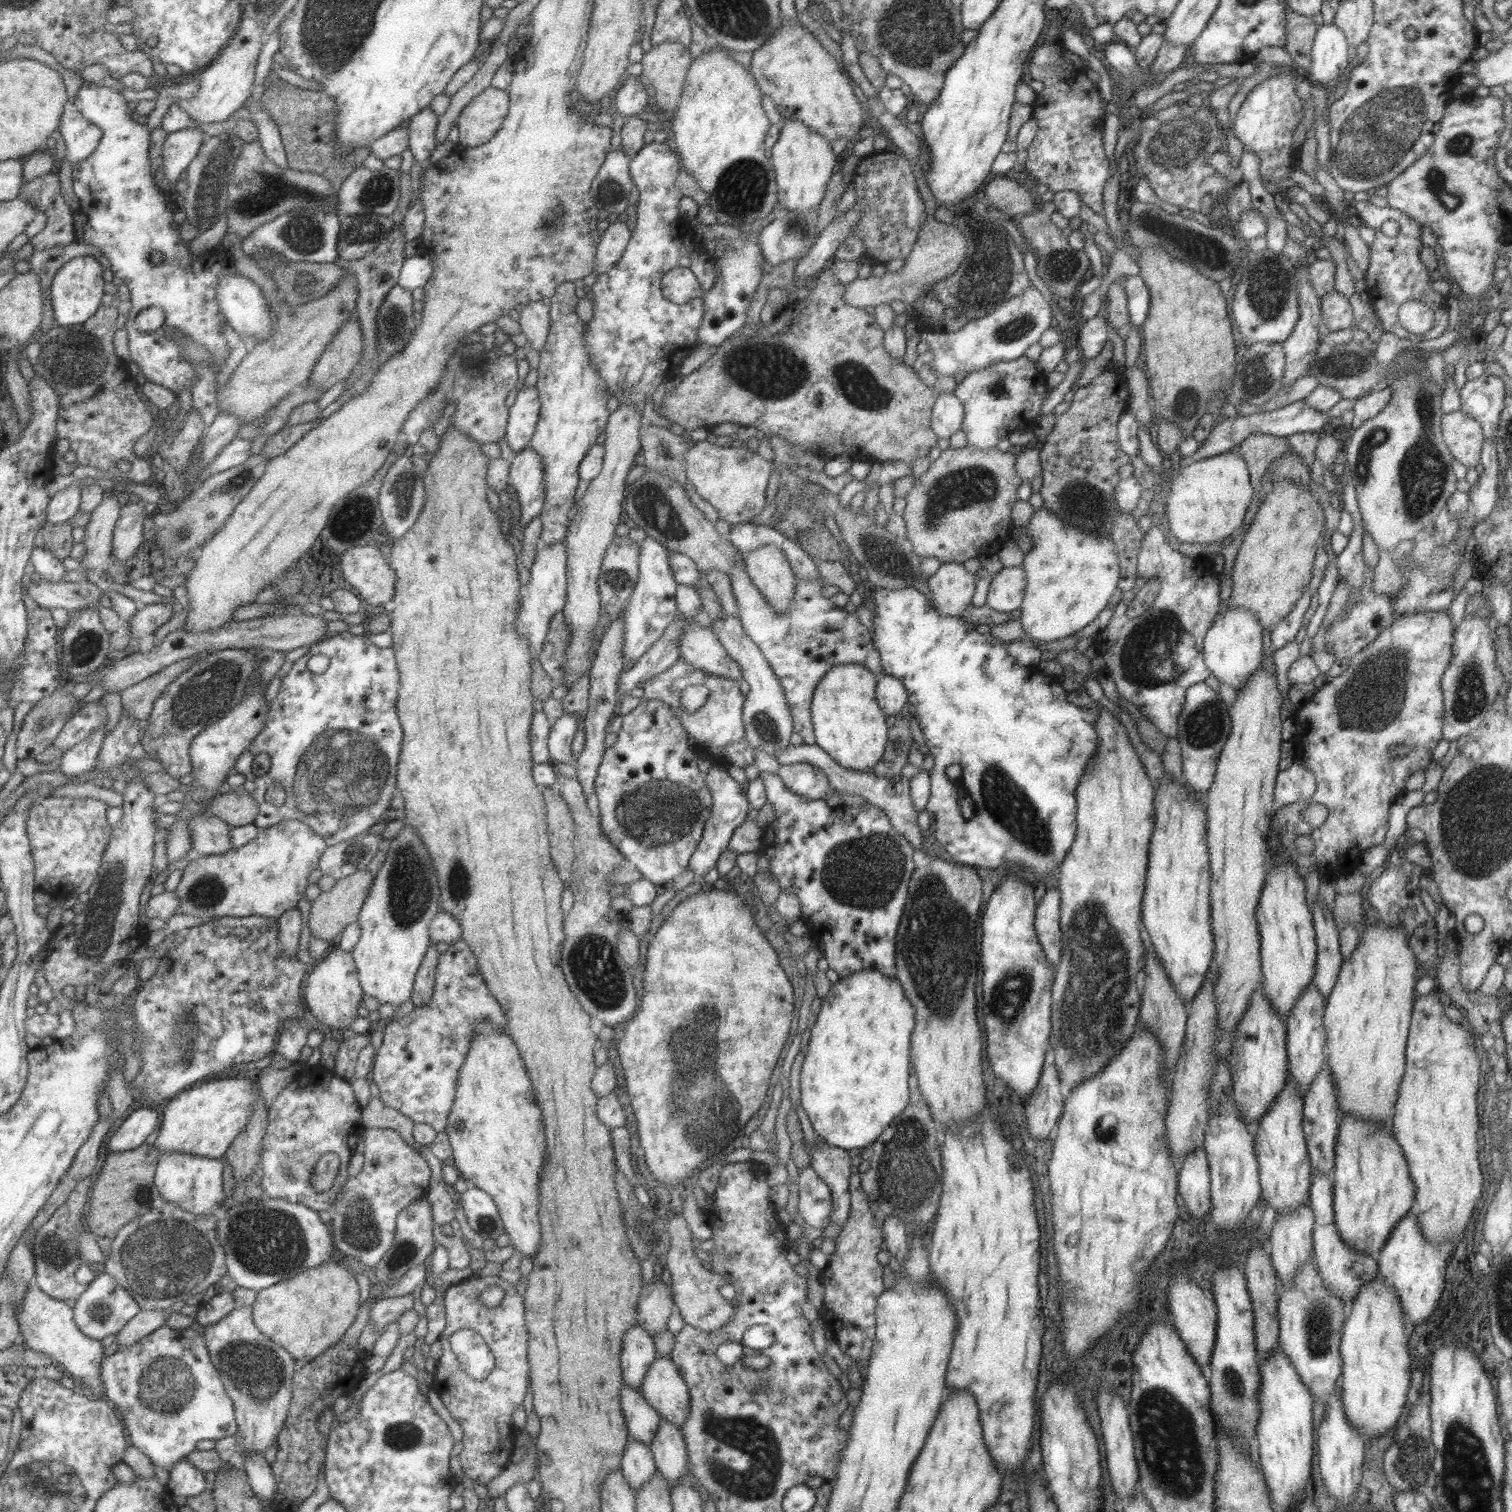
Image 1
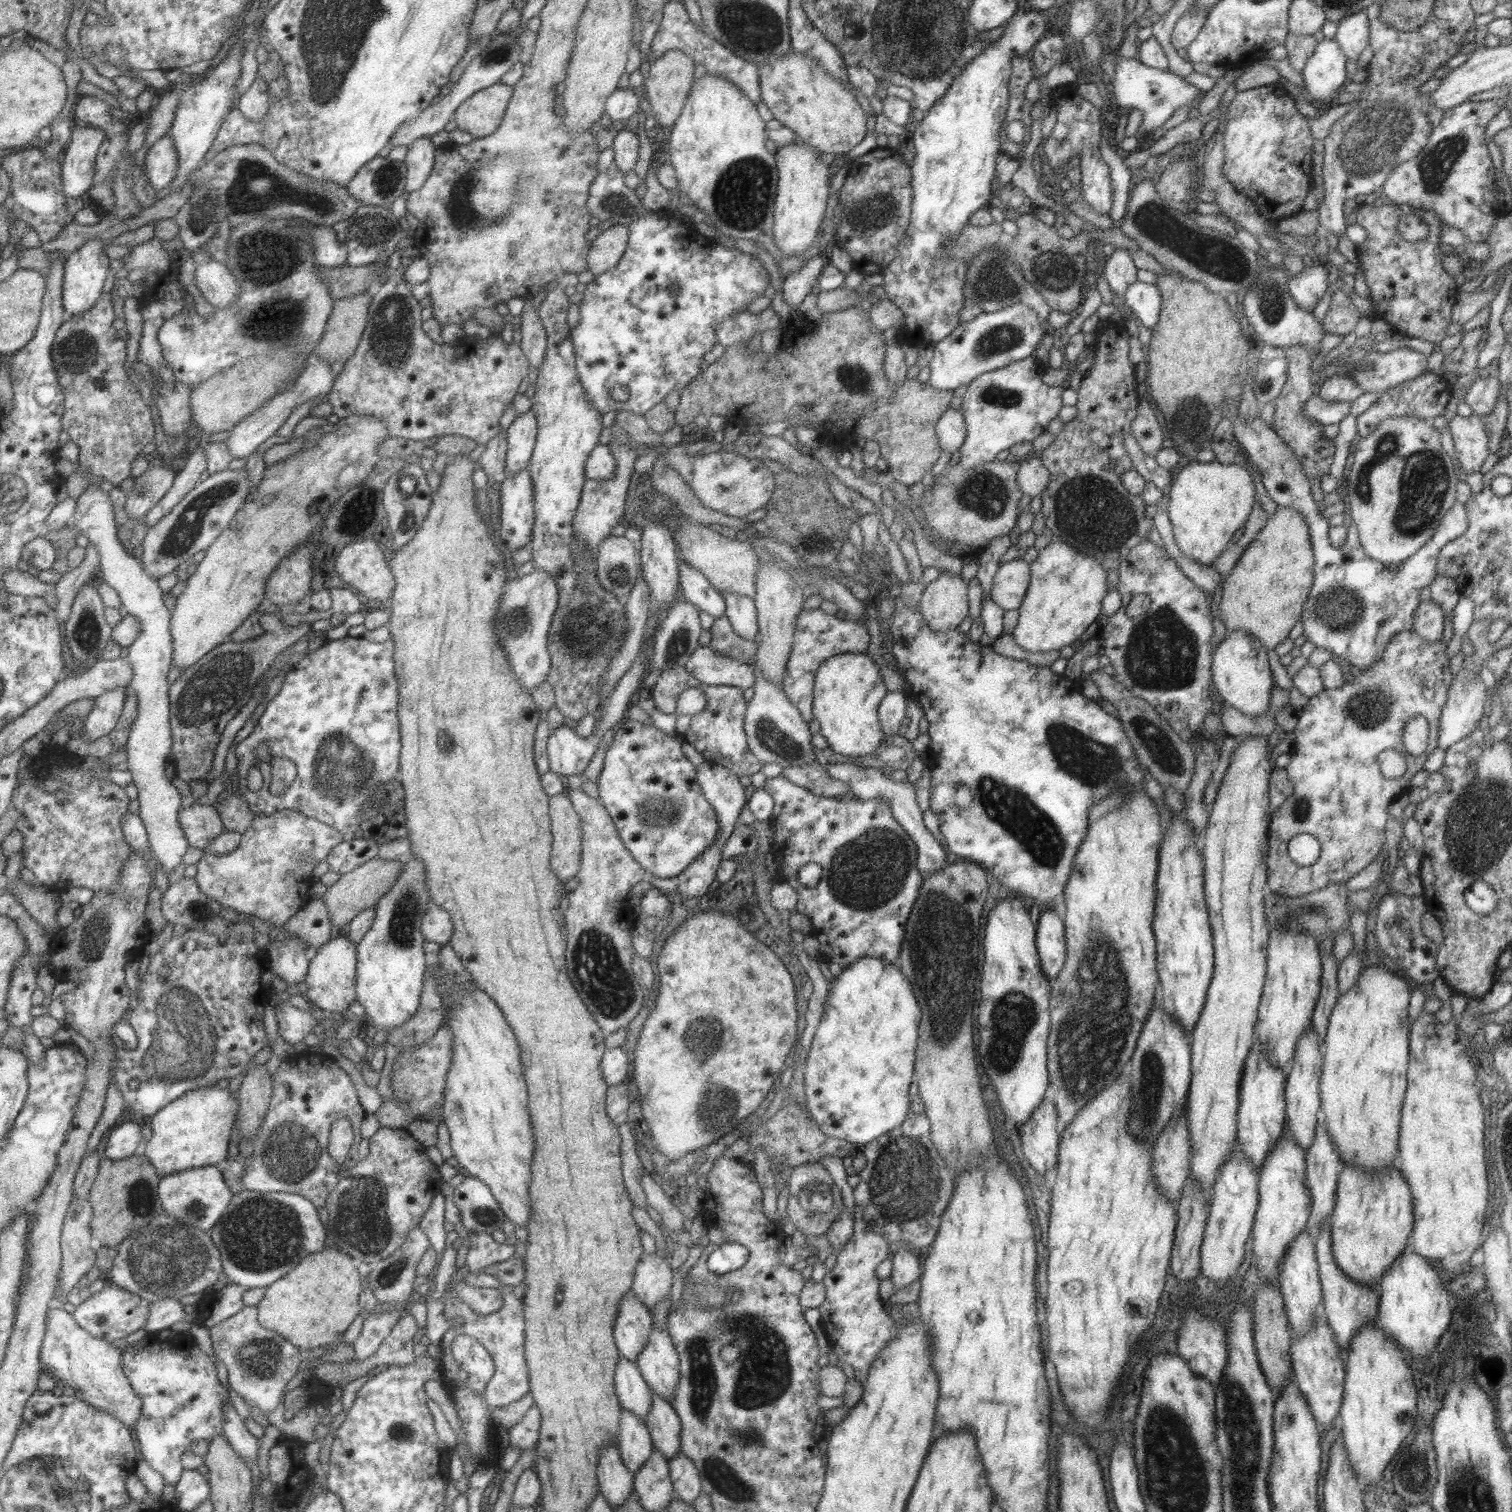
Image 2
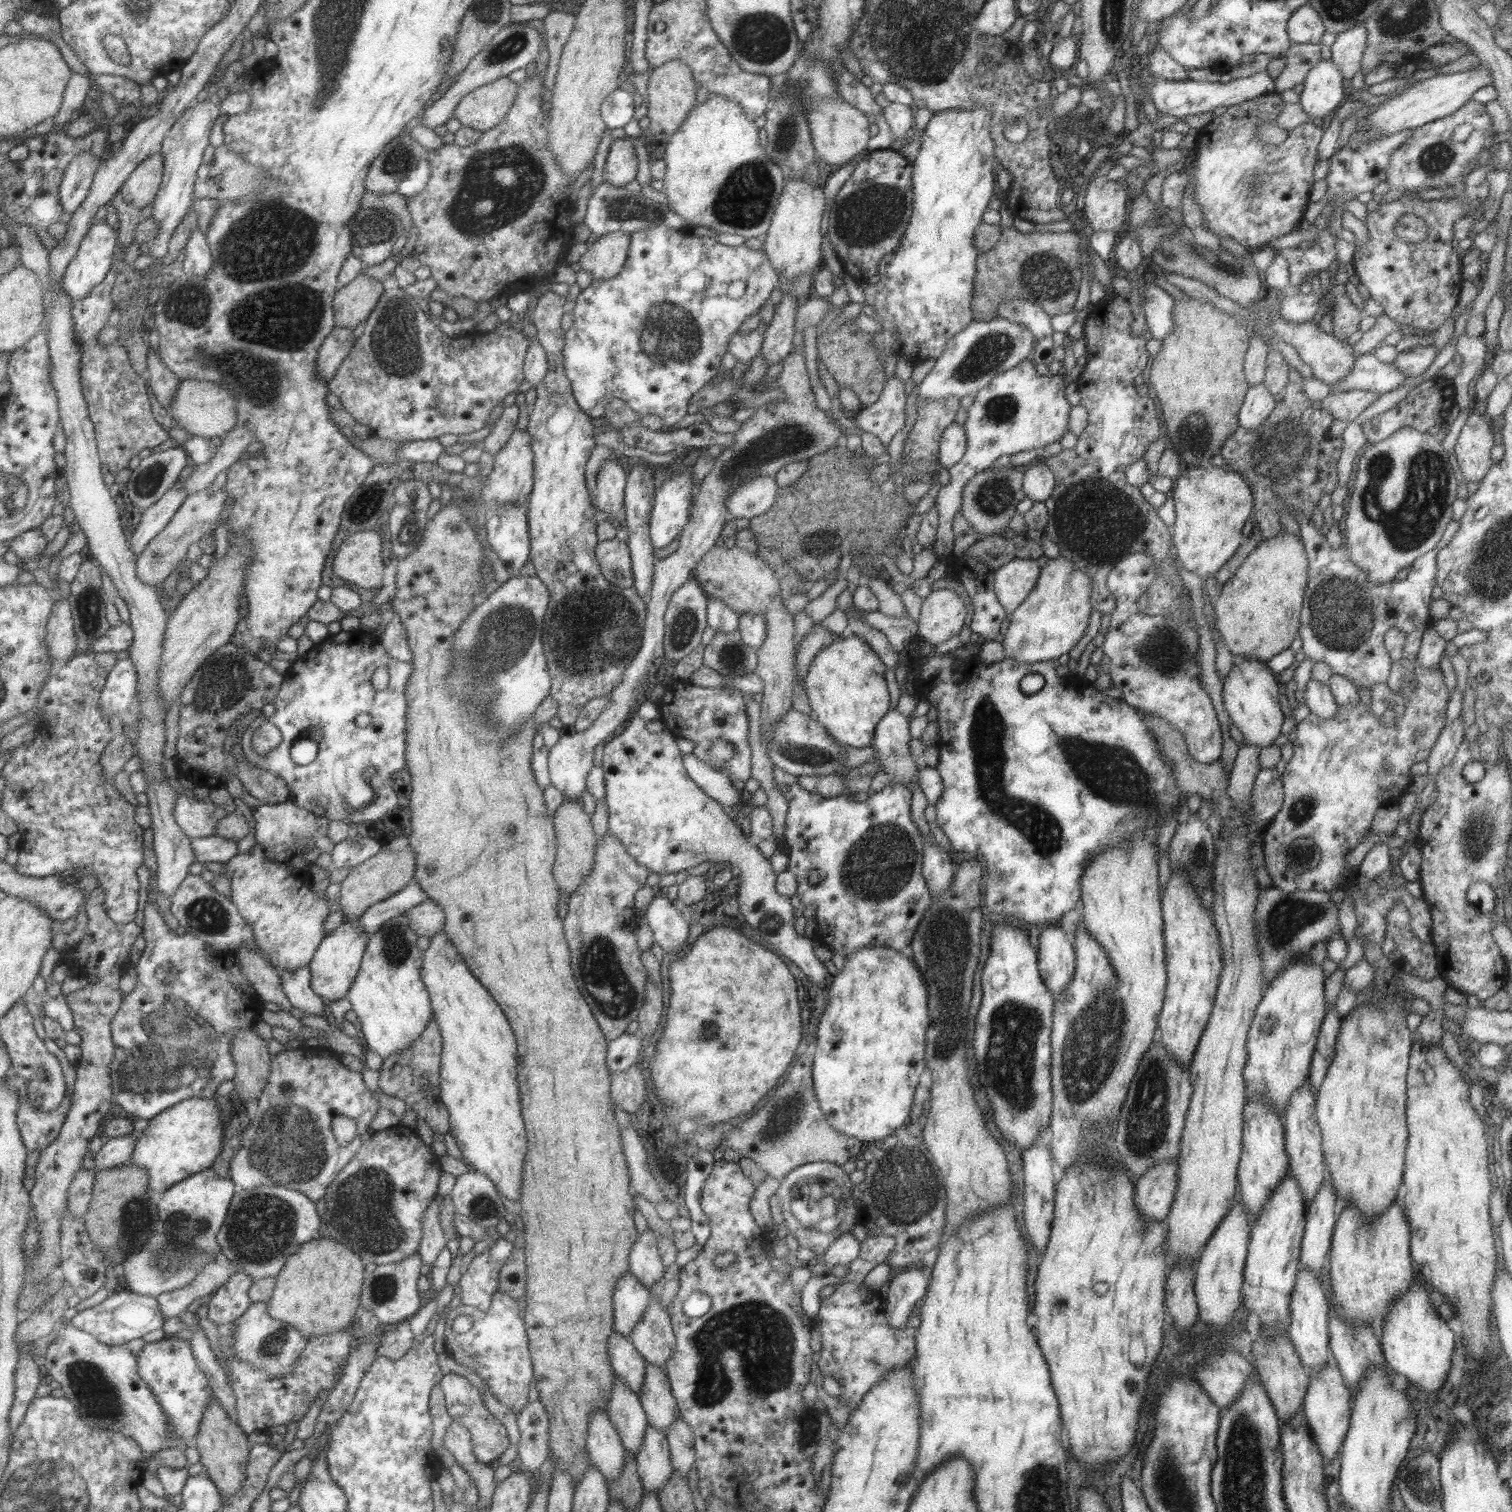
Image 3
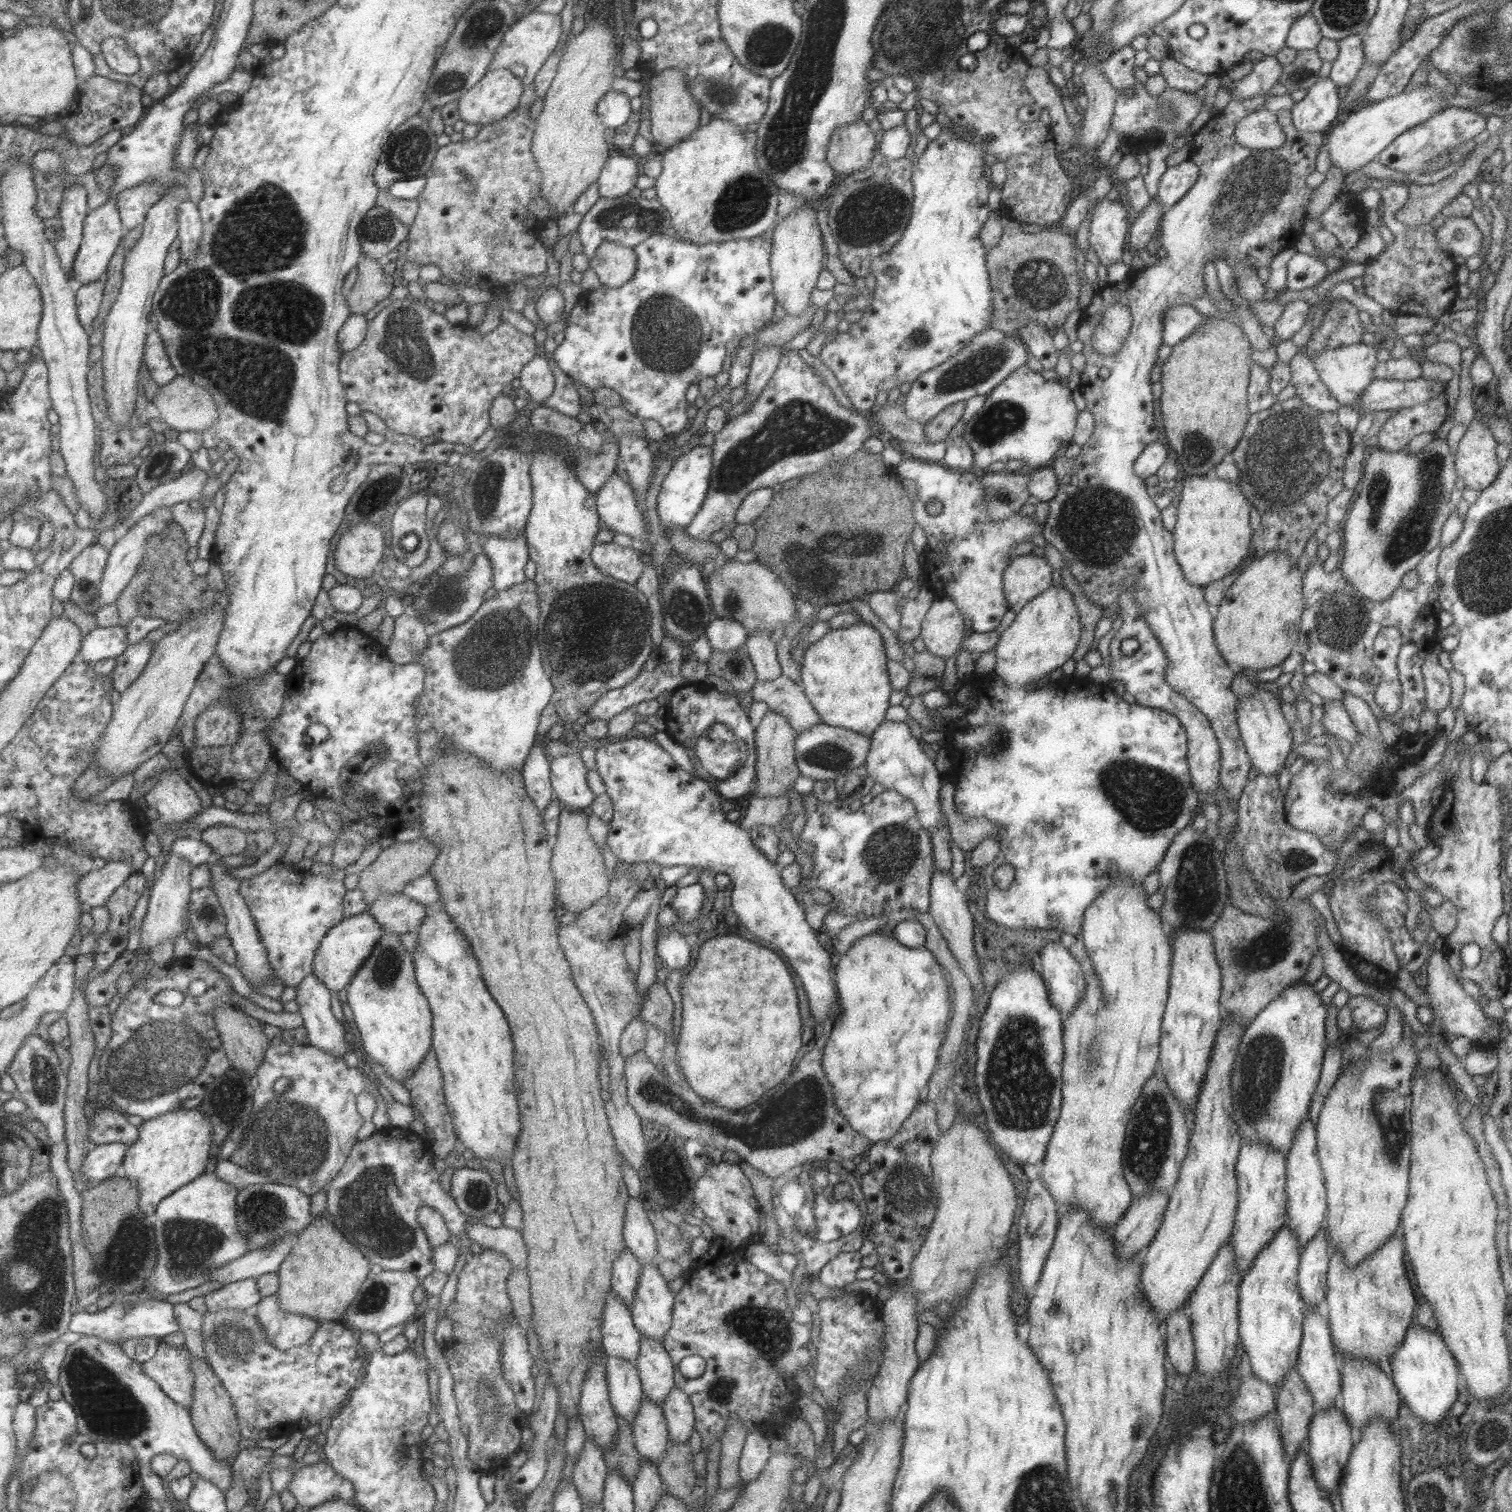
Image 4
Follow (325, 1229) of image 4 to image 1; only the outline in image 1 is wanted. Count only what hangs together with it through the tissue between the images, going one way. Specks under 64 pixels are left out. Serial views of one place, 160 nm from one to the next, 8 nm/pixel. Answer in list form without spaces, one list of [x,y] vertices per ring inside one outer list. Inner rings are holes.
[[[336,1259],[258,1291],[253,1304],[256,1325],[287,1348],[295,1360],[312,1361],[335,1345],[352,1326],[359,1308],[359,1289],[354,1275],[341,1259]]]

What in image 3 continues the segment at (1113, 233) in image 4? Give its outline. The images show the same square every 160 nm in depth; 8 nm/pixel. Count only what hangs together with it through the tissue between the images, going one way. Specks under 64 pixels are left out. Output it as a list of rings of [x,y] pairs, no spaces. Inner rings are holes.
[[[1105,176],[1087,181],[1084,217],[1094,232],[1121,231],[1125,222],[1125,186],[1107,180]]]

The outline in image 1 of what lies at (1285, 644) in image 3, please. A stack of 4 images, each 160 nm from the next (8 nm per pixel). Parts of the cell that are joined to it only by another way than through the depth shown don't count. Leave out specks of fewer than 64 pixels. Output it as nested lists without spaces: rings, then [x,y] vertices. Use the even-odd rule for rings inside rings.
[[[1291,479],[1271,483],[1271,491],[1262,498],[1234,558],[1230,574],[1233,585],[1226,602],[1251,611],[1262,628],[1267,630],[1291,610],[1311,578],[1311,566],[1324,517],[1319,502],[1309,492],[1309,489]]]

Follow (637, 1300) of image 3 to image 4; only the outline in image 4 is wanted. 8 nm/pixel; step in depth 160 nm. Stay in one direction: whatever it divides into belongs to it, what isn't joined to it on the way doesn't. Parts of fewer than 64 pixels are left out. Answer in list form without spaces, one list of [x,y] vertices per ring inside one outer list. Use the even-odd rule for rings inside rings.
[[[627,1249],[623,1250],[623,1253],[611,1266],[610,1288],[612,1294],[629,1309],[632,1307],[639,1273],[641,1273],[641,1265]]]

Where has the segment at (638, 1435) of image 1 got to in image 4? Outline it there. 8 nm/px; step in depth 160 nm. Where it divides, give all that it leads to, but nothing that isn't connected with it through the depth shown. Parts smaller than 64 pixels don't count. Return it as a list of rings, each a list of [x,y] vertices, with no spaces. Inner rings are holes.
[[[612,1291],[606,1298],[600,1325],[605,1356],[614,1356],[635,1363],[642,1336],[633,1326],[630,1309],[612,1294]]]

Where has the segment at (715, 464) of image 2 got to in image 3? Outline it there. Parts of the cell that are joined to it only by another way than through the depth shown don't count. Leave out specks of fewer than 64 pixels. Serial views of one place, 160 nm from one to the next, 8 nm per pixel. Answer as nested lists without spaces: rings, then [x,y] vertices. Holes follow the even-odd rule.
[[[755,475],[739,483],[724,500],[724,507],[734,518],[749,518],[771,508],[777,496],[773,475]]]

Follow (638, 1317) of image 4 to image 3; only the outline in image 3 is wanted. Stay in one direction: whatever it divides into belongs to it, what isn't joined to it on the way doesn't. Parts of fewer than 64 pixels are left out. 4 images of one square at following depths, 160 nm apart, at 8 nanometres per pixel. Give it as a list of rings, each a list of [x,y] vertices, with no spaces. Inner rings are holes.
[[[652,1295],[629,1339],[646,1364],[665,1369],[676,1342],[667,1310]]]

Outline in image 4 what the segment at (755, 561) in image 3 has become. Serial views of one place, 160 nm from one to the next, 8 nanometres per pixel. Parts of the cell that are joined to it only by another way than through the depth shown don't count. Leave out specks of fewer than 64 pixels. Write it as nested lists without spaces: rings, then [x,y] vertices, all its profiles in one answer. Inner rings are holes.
[[[727,561],[721,566],[715,566],[705,581],[713,616],[735,619],[742,624],[747,634],[755,629],[772,632],[777,624],[789,623],[798,604],[785,583],[770,568],[757,561]]]

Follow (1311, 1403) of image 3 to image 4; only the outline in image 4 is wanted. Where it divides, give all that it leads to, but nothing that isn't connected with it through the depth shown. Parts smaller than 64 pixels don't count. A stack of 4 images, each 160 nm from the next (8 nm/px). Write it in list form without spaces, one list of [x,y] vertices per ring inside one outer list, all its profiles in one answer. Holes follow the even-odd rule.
[[[1336,1406],[1327,1408],[1327,1410],[1319,1410],[1310,1420],[1306,1432],[1305,1449],[1310,1458],[1314,1478],[1324,1491],[1339,1487],[1338,1480],[1342,1477],[1342,1470],[1354,1441],[1355,1435],[1348,1420],[1337,1410]]]

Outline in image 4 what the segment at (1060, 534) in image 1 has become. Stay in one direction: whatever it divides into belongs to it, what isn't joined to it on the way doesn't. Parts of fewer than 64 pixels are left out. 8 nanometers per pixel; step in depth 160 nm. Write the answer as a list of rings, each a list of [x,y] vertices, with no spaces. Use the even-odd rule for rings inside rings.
[[[1051,583],[1045,591],[1028,600],[998,636],[993,648],[995,675],[1005,686],[1025,687],[1039,681],[1072,658],[1079,643],[1081,627],[1073,595],[1064,586]]]

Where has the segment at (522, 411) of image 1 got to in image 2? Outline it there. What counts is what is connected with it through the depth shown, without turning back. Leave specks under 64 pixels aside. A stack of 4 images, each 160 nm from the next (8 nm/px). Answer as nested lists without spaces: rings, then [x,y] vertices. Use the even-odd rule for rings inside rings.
[[[528,409],[518,414],[505,430],[506,465],[502,477],[527,468],[535,446],[536,428],[534,412]]]

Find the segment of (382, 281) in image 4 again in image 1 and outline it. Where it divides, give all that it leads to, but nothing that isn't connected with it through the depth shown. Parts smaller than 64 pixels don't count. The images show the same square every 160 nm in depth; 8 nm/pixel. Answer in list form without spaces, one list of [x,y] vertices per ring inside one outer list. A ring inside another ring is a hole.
[[[352,315],[317,359],[307,380],[308,385],[325,393],[335,382],[345,381],[360,360],[361,338],[358,319]]]

